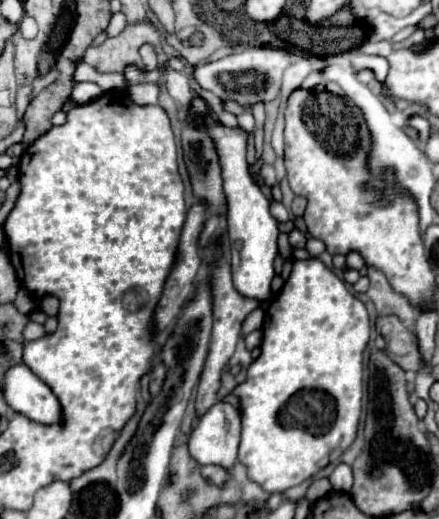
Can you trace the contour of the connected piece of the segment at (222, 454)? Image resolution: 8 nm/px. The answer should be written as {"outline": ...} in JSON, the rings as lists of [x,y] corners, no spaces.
{"outline":[[[217,402],[191,432],[189,454],[199,464],[215,464],[231,470],[237,462],[239,434],[241,420],[237,408]]]}

